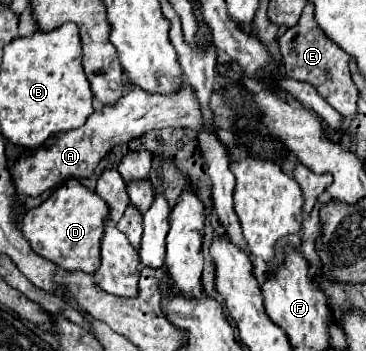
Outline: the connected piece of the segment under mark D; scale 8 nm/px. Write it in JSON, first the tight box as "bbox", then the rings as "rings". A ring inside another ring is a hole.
{"bbox":[22,179,106,273],"rings":[[[68,179],[42,205],[26,211],[22,217],[22,233],[40,257],[46,257],[58,267],[94,273],[100,263],[100,239],[106,217],[106,203],[78,179]]]}

